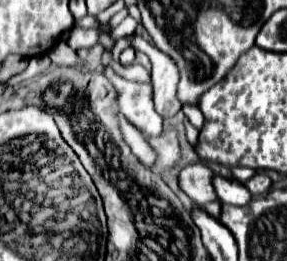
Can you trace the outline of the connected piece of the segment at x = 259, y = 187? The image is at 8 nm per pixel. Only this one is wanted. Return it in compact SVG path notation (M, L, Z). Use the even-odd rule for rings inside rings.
M255 174L251 180L245 182L245 186L249 188L249 192L251 192L253 196L259 196L259 194L265 194L265 192L269 190L271 180L269 180L265 174Z

